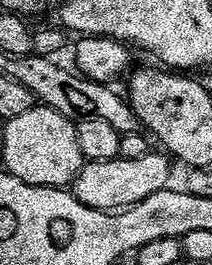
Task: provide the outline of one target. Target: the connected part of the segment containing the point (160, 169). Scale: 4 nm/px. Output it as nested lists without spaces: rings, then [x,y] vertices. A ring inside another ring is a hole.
[[[152,154],[136,160],[120,158],[109,162],[84,163],[73,185],[73,195],[93,210],[116,213],[129,209],[135,204],[145,202],[145,198],[164,191],[170,185],[167,183],[171,180],[172,161],[166,155],[163,156]]]

